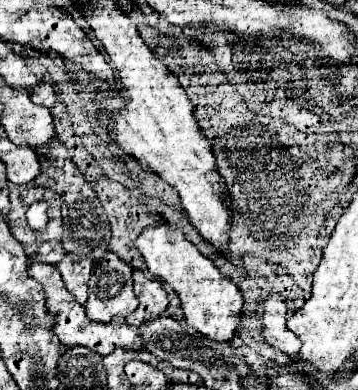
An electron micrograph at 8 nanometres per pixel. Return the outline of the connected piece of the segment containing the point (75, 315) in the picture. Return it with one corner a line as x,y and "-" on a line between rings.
34,262
30,264
30,276
34,280
38,280
46,292
46,304
48,304
48,312
56,316
56,326
54,326
54,334
62,340
62,344
66,346
86,346
90,350
94,350
96,354
100,356
106,356
110,352
114,352
116,348
132,348
132,350
140,350
142,348
142,338
140,338
140,332
138,328
132,328
128,326
124,320
118,320
114,318
112,322
108,324
102,324
102,322
92,322
88,320
86,316
86,310
84,306
80,306
72,296
70,292
66,290
64,282
62,282
62,276
58,272
56,266
52,264
40,264
40,262

